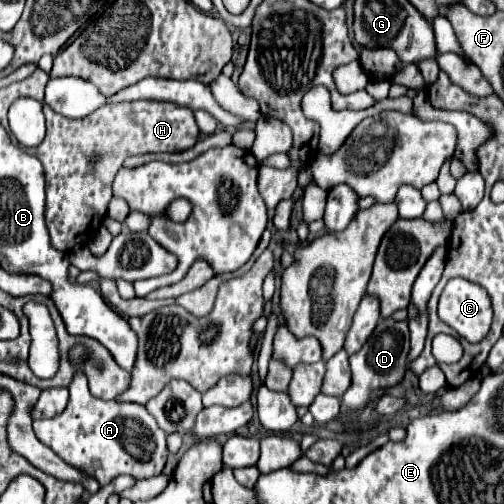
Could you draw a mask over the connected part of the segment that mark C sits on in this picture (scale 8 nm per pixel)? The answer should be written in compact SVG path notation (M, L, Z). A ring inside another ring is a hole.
M450 279L438 303L438 315L470 343L480 343L490 330L493 309L490 296L466 279Z

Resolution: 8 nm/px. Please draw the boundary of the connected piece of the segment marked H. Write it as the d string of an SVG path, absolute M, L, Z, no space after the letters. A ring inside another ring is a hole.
M162 101L102 105L84 119L68 119L52 111L48 105L44 105L43 112L46 119L45 138L40 147L36 147L36 153L28 147L24 147L24 151L36 155L44 165L45 222L50 231L52 247L64 253L76 245L88 245L98 233L106 207L112 199L112 181L126 157L186 151L196 145L200 135L190 109ZM50 131L54 131L54 135L50 135ZM90 155L100 155L102 161L90 163Z

